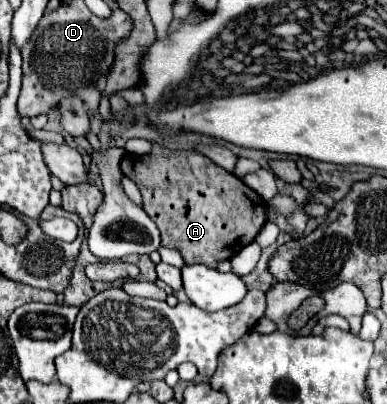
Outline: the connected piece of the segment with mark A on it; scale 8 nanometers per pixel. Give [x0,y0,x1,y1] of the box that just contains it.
[119,144,267,268]

